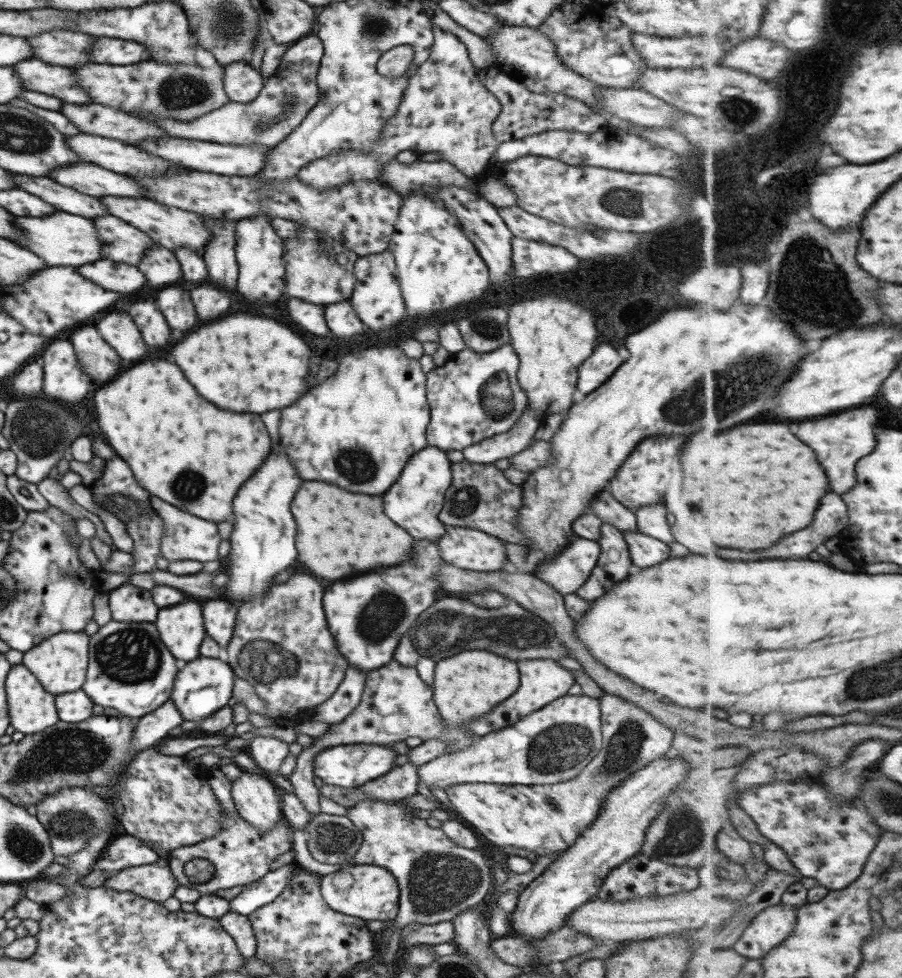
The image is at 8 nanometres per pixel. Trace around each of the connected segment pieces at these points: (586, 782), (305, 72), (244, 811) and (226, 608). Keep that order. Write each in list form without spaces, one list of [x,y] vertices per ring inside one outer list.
[[[611,694],[602,695],[598,700],[602,745],[575,777],[551,785],[466,783],[448,786],[443,791],[459,818],[501,848],[524,848],[539,856],[564,851],[571,846],[595,820],[601,801],[612,788],[623,784],[623,780],[647,763],[671,752],[669,744],[673,733],[670,728],[632,702]]]
[[[309,35],[294,41],[285,49],[281,62],[262,84],[262,89],[251,102],[227,101],[223,106],[198,116],[190,121],[169,120],[163,116],[153,116],[149,112],[139,112],[137,116],[151,120],[169,136],[187,138],[217,144],[258,144],[271,148],[280,143],[295,128],[317,102],[319,91],[316,85],[316,72],[323,54],[321,41]]]
[[[243,771],[232,781],[230,795],[238,815],[259,831],[268,831],[281,819],[279,796],[265,775]]]
[[[220,597],[206,599],[200,607],[206,636],[209,636],[219,649],[224,651],[233,635],[238,606]]]

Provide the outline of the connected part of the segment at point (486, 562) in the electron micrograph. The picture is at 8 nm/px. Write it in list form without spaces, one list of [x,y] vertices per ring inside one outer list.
[[[444,525],[444,533],[436,543],[443,562],[466,571],[491,572],[499,570],[505,562],[501,541],[474,528]]]

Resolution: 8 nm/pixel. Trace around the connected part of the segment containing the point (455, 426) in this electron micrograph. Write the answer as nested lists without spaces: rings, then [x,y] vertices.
[[[504,344],[491,352],[473,352],[465,347],[449,356],[443,365],[426,374],[426,401],[429,407],[429,420],[426,426],[426,444],[442,451],[463,450],[494,434],[507,432],[519,420],[528,406],[527,395],[516,379],[518,356],[510,344]]]

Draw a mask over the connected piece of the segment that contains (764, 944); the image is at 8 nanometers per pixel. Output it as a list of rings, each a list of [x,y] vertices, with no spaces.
[[[793,905],[770,906],[747,925],[733,948],[749,959],[762,959],[795,932],[797,923],[798,909]]]

